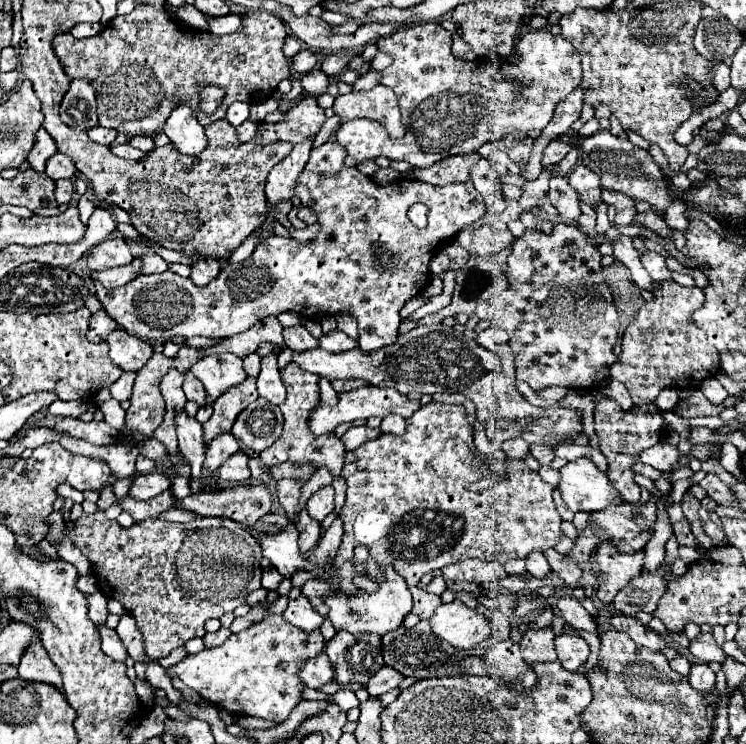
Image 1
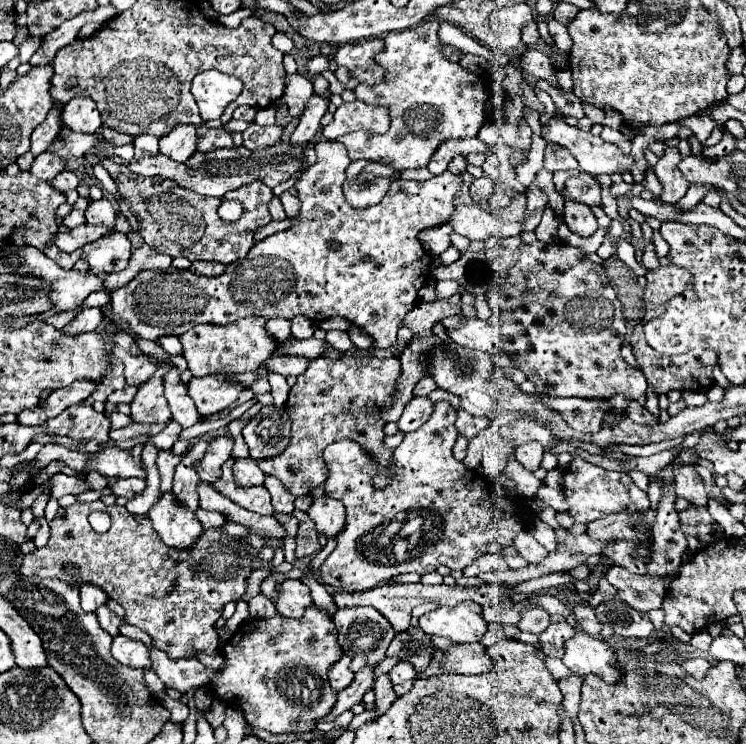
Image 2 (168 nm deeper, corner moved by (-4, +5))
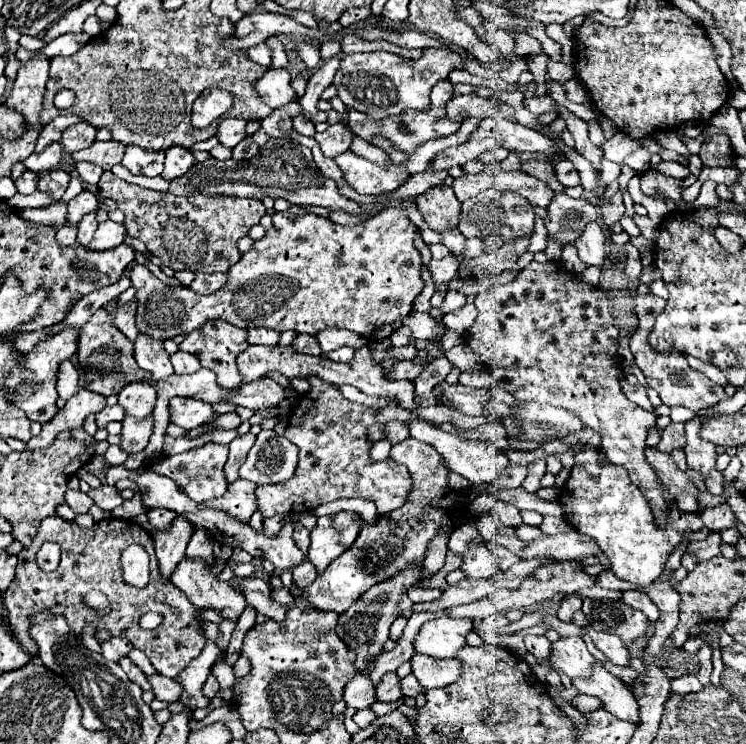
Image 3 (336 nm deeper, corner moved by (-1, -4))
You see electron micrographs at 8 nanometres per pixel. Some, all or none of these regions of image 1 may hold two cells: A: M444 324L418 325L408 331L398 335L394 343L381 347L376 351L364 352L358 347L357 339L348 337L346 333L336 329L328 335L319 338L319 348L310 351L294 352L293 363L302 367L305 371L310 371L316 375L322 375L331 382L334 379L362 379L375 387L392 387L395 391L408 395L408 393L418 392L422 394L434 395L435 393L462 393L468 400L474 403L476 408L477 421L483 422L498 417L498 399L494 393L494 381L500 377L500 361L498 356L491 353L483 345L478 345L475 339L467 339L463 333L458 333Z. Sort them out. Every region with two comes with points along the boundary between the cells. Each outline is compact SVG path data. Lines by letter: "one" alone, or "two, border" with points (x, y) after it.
A: two, border (356, 346), (341, 352), (329, 352), (319, 348)

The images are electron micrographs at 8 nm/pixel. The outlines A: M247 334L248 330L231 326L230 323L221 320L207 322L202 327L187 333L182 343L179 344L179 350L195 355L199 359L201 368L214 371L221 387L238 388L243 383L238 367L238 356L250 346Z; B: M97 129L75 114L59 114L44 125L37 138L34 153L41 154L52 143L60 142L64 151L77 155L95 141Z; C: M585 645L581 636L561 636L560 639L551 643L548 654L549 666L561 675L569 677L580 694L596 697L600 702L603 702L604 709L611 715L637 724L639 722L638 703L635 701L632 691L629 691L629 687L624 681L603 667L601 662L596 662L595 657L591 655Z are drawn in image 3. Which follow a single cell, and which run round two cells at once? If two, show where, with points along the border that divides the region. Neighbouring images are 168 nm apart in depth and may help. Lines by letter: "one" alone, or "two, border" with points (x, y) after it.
A: one
B: two, border (82, 120), (71, 124), (62, 133), (60, 141)
C: two, border (595, 661), (590, 666), (587, 675), (575, 676), (572, 680)

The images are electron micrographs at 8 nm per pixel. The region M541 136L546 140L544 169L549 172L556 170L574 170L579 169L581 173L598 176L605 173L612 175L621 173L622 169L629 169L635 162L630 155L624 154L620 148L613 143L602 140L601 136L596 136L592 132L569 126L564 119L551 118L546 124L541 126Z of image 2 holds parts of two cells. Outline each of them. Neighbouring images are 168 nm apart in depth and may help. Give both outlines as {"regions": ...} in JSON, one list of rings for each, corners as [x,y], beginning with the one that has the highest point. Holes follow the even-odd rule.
{"regions":[[[[551,118],[541,127],[541,136],[546,140],[546,144],[556,144],[570,150],[575,161],[578,161],[581,173],[591,174],[591,176],[598,176],[602,173],[612,175],[621,173],[622,169],[629,169],[635,162],[630,155],[624,154],[616,144],[606,142],[602,140],[601,136],[596,136],[590,131],[585,132],[577,126],[569,126],[564,122],[564,119]]],[[[548,144],[545,148],[544,169],[549,172],[556,170],[574,170],[579,169],[578,161],[575,161],[574,155],[570,150],[556,144]]]]}

